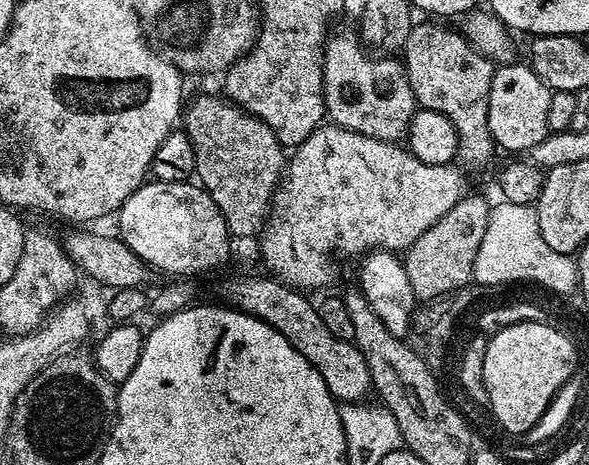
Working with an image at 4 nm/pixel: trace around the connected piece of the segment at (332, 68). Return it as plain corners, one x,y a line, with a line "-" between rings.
356,32
335,33
325,42
323,91
328,120
380,141
400,142
419,108
404,64
393,55
374,55

